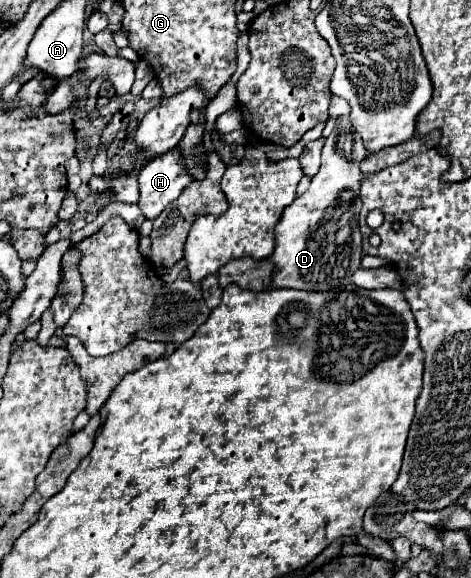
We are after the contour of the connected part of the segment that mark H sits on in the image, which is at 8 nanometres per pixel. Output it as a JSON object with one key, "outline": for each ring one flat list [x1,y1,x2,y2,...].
{"outline":[[172,149,158,159,152,159,138,175,140,199,138,207,146,219,156,219,168,203,180,197,192,181,186,173,178,149]]}

